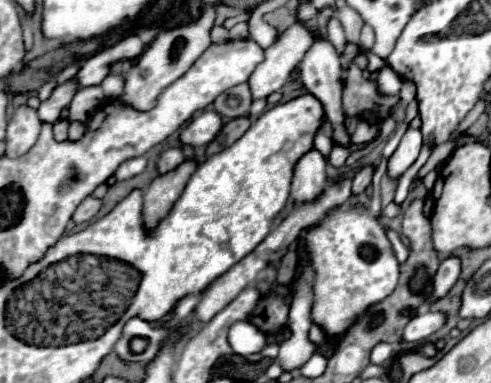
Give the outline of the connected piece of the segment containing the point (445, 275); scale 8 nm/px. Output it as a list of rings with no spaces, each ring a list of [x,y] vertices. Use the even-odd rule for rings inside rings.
[[[451,255],[451,257],[443,259],[443,261],[441,261],[441,267],[439,267],[437,275],[435,275],[435,283],[433,283],[433,295],[431,295],[431,299],[439,299],[439,297],[443,297],[443,295],[455,285],[459,273],[461,273],[461,259],[459,259],[459,257]]]

